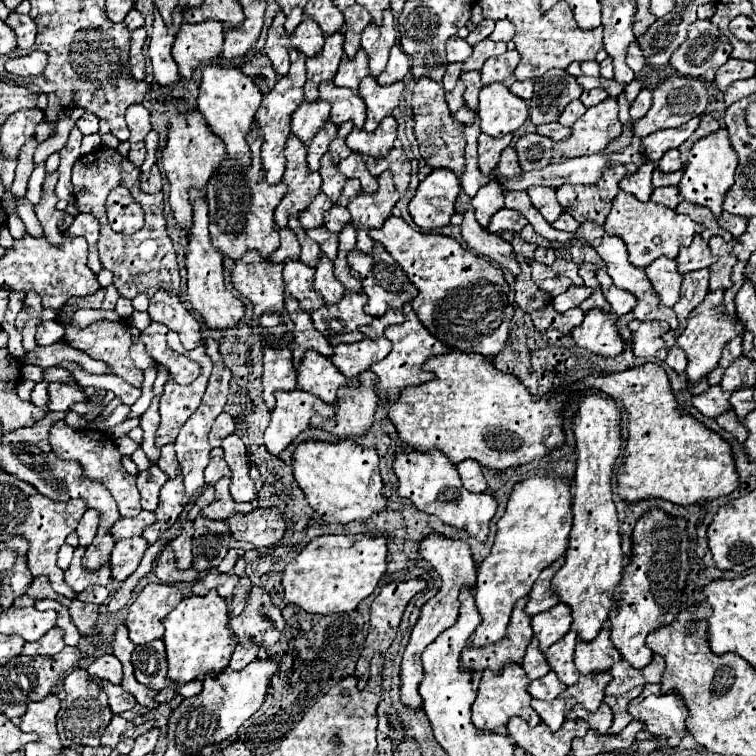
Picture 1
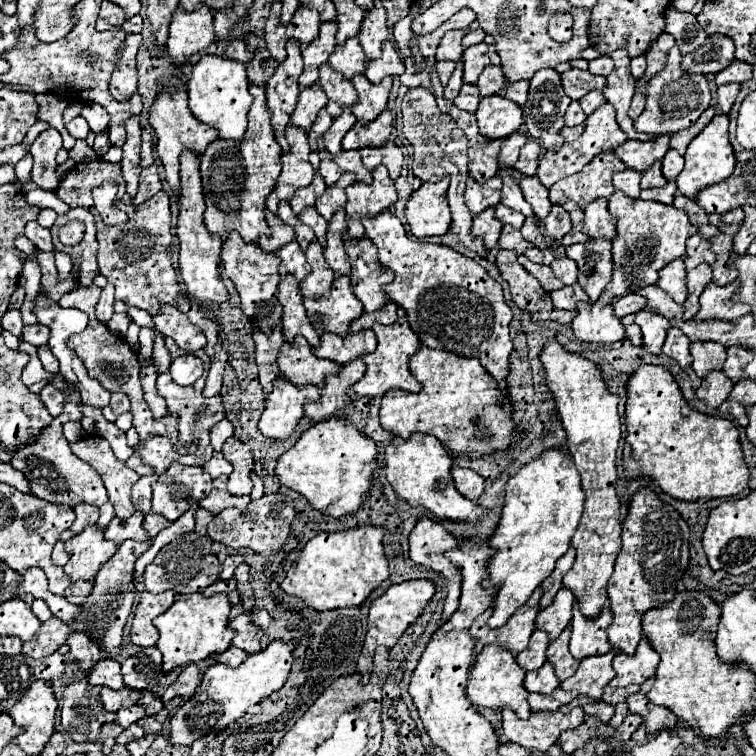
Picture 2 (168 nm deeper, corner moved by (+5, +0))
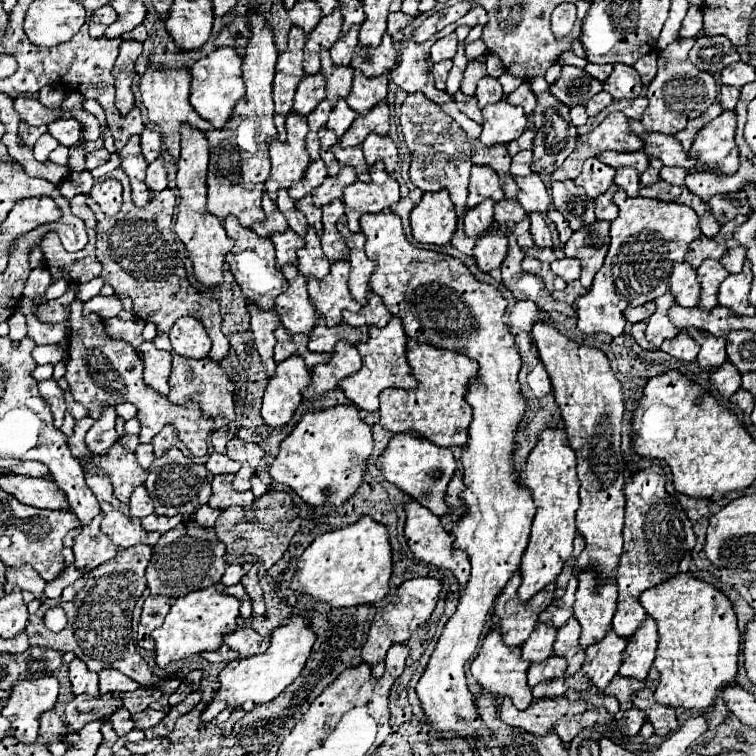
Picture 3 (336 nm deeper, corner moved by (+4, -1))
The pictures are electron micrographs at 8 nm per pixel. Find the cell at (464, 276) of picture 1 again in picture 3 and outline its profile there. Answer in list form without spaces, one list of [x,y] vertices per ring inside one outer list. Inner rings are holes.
[[[382,211],[362,215],[360,227],[366,235],[366,255],[376,261],[370,289],[382,297],[392,315],[402,319],[404,333],[420,343],[464,353],[479,365],[478,375],[470,381],[464,397],[474,411],[474,419],[468,427],[468,447],[462,449],[460,457],[466,485],[460,499],[466,505],[466,517],[450,531],[456,537],[454,547],[468,553],[472,573],[460,595],[458,609],[448,619],[426,673],[418,681],[416,693],[432,729],[454,731],[472,743],[476,739],[488,741],[490,731],[474,709],[464,663],[476,653],[486,617],[494,609],[494,599],[502,593],[522,561],[536,511],[530,491],[514,477],[512,457],[516,453],[516,431],[526,401],[520,395],[518,383],[520,353],[514,335],[502,321],[508,303],[494,285],[480,283],[460,259],[412,245],[396,213]]]

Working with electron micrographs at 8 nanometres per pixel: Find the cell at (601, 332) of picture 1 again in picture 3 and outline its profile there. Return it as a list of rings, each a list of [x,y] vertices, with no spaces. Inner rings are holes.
[[[622,189],[616,191],[614,203],[620,213],[610,227],[610,249],[604,265],[594,275],[590,291],[576,301],[578,329],[582,333],[624,333],[624,309],[640,307],[654,301],[658,295],[670,289],[670,273],[676,261],[684,261],[688,245],[700,235],[698,215],[688,205],[666,203],[658,199],[628,197]]]

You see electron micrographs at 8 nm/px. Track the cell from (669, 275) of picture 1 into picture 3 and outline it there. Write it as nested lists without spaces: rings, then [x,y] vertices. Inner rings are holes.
[[[678,263],[670,275],[670,291],[674,293],[678,305],[696,307],[700,299],[700,283],[696,277],[696,269],[688,263]]]

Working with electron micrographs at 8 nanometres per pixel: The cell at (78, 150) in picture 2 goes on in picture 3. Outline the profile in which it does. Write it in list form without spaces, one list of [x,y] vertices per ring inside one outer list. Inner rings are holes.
[[[106,149],[92,151],[92,153],[88,153],[88,157],[86,157],[86,169],[90,171],[90,169],[94,169],[94,167],[100,167],[100,165],[104,165],[108,159],[110,159],[110,153],[108,153]]]

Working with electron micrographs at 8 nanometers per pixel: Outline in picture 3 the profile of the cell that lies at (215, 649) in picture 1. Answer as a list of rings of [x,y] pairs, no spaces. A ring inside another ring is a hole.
[[[206,587],[176,599],[166,615],[166,621],[152,631],[152,639],[156,641],[156,663],[158,667],[166,667],[172,661],[180,661],[194,653],[216,651],[222,645],[224,635],[232,633],[238,627],[238,609],[240,601],[236,597],[224,595],[222,587]]]

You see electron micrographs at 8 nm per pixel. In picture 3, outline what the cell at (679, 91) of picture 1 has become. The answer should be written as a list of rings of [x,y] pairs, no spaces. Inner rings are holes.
[[[676,39],[670,43],[664,51],[658,55],[658,75],[648,87],[648,101],[650,105],[646,107],[642,115],[642,125],[646,131],[658,131],[666,135],[676,135],[686,127],[690,119],[700,117],[716,99],[716,81],[710,73],[704,73],[696,69],[690,59],[688,51],[692,49],[694,39]]]

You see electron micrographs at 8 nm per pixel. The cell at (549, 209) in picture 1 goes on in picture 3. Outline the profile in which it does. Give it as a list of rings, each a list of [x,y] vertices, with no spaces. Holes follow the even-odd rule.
[[[528,175],[528,177],[514,177],[514,181],[518,183],[520,191],[518,191],[518,201],[524,207],[524,211],[532,213],[532,211],[540,211],[546,213],[550,207],[550,193],[546,183],[542,181],[540,175]]]

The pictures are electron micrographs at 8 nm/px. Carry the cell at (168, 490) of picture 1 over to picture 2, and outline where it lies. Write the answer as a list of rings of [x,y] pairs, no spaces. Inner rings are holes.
[[[175,462],[153,484],[153,512],[173,522],[209,492],[211,476],[205,474],[203,468]]]

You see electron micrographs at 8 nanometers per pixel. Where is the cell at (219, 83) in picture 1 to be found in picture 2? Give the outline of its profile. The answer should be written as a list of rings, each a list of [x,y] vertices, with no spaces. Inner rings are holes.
[[[205,54],[195,66],[193,76],[187,84],[189,92],[189,108],[197,120],[219,130],[221,138],[241,142],[241,136],[247,128],[247,110],[251,106],[249,94],[249,78],[243,64],[237,64],[229,58]]]

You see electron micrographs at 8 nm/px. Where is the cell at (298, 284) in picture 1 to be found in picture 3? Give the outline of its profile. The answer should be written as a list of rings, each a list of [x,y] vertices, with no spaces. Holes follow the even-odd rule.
[[[288,229],[284,233],[272,233],[270,239],[272,239],[274,247],[276,247],[276,265],[278,267],[282,267],[286,263],[296,265],[296,261],[298,261],[296,251],[302,249],[304,239],[298,233],[294,233],[292,229]]]

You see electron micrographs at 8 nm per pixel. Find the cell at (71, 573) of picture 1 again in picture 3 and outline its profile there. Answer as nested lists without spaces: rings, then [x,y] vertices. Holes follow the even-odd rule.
[[[102,513],[96,515],[90,523],[86,523],[74,539],[72,549],[76,555],[78,569],[92,571],[94,567],[106,563],[108,559],[112,559],[118,553],[116,545],[110,541],[110,537],[106,537],[100,531],[100,521],[102,521]]]

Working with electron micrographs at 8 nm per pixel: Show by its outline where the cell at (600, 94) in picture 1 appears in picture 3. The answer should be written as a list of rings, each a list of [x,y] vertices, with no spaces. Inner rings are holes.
[[[602,91],[602,93],[594,95],[594,97],[588,101],[586,111],[588,111],[588,115],[590,115],[590,117],[594,117],[594,115],[598,115],[602,109],[606,109],[612,101],[614,101],[614,99],[612,99],[612,95],[610,95],[610,93],[606,93],[606,91]]]

